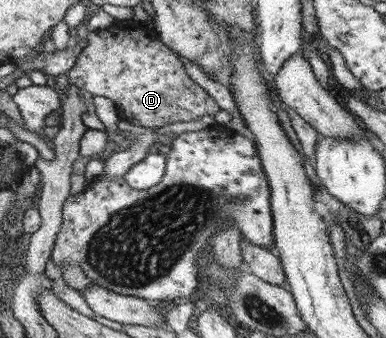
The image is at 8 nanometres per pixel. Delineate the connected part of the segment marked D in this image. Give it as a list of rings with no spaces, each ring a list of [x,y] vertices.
[[[116,22],[110,28],[90,33],[88,37],[91,41],[81,52],[76,67],[69,73],[70,82],[78,84],[94,96],[104,96],[112,100],[121,119],[138,126],[153,128],[198,120],[200,117],[209,117],[213,121],[221,111],[217,102],[204,88],[186,74],[182,61],[178,59],[175,51],[159,38],[155,28],[149,29],[148,22]]]

